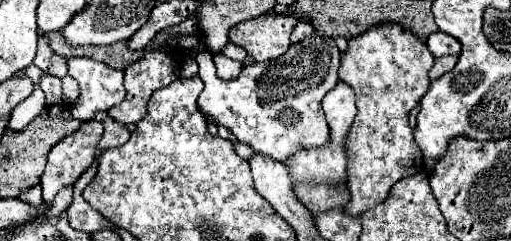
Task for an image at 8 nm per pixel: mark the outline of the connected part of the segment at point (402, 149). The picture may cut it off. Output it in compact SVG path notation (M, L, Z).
M395 22L373 26L367 32L359 34L357 38L351 38L347 52L341 54L339 80L351 86L357 96L357 116L347 138L349 192L351 192L351 202L349 202L351 208L347 210L349 214L361 214L365 210L379 206L381 202L387 200L393 184L397 184L401 178L413 176L423 170L423 154L413 138L413 130L409 128L409 112L427 94L431 86L429 70L433 64L435 56L427 50L427 46L409 28L403 28Z

